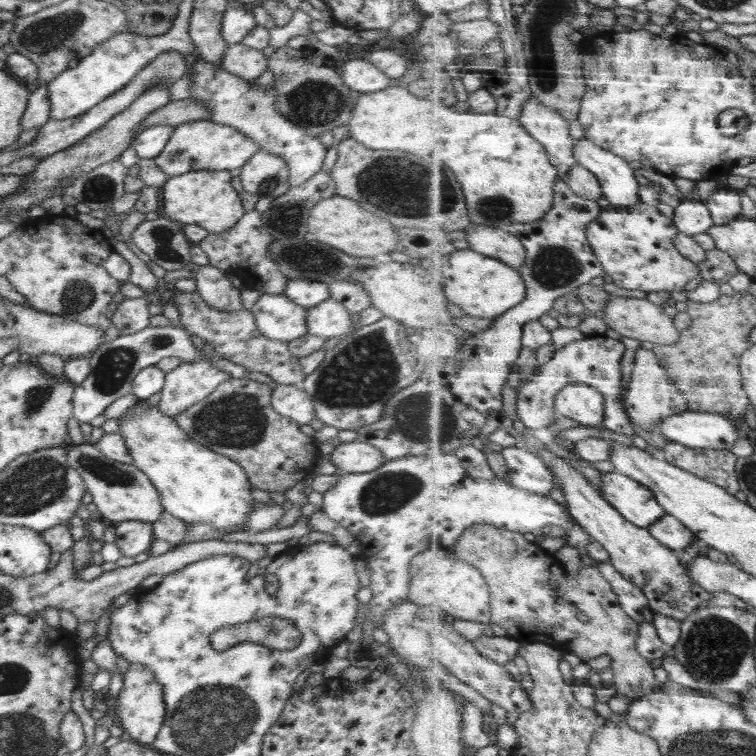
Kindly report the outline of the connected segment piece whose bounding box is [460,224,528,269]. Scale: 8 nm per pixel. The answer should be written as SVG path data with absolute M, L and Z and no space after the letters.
M481 225L470 226L460 235L468 241L470 248L496 257L514 268L520 269L526 264L528 251L518 236L511 234L508 230Z

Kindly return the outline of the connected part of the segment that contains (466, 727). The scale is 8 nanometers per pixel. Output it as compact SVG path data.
M468 701L463 719L463 744L466 753L475 754L480 749L490 746L489 733L484 730L485 714L480 706Z

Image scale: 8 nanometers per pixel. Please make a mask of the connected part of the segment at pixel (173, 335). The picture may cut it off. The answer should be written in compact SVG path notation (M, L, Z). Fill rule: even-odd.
M148 325L140 332L134 332L126 336L118 336L115 340L102 343L95 349L94 354L88 356L90 375L84 382L75 385L73 392L73 416L79 422L90 424L96 416L103 414L104 410L120 396L132 393L132 382L136 374L146 366L155 365L161 358L176 356L184 363L192 361L210 361L218 366L219 370L229 375L229 378L245 380L250 379L251 371L242 368L224 357L206 357L203 351L197 350L190 340L190 334L184 328L176 328L172 325L164 327L152 327Z

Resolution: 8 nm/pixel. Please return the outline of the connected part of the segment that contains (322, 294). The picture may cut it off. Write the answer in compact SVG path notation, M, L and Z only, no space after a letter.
M302 278L288 279L284 295L305 309L314 308L316 304L322 304L324 300L331 298L327 284L316 280L302 280Z

